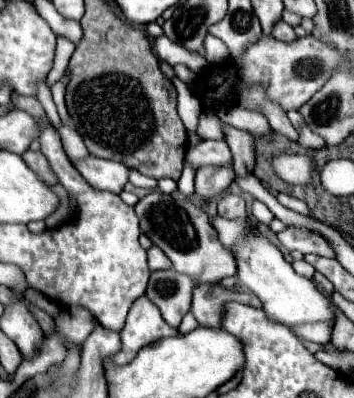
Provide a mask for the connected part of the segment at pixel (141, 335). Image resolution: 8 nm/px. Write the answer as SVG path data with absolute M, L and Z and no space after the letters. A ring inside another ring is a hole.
M143 295L141 299L137 299L127 315L127 323L121 329L121 341L123 347L117 355L113 355L111 359L117 365L127 365L129 361L135 359L137 351L153 341L165 339L165 337L173 337L177 335L175 327L169 327L165 323L165 319L161 319L161 313L157 311L157 307L153 303L149 303L149 299Z

